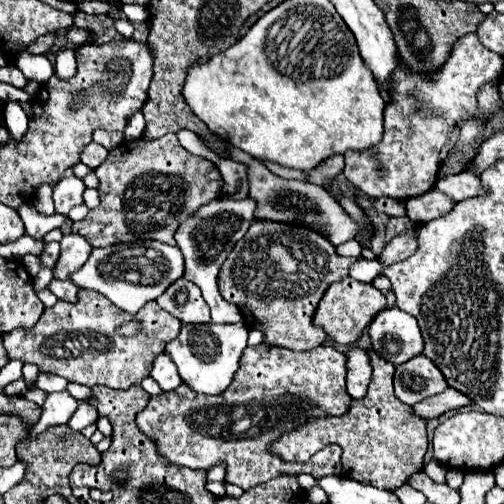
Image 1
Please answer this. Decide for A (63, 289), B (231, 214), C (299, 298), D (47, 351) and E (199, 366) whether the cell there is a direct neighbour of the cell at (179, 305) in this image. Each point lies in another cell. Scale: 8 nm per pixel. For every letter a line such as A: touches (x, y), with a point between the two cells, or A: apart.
A: apart
B: touches (201, 295)
C: apart
D: touches (168, 312)
E: touches (197, 323)

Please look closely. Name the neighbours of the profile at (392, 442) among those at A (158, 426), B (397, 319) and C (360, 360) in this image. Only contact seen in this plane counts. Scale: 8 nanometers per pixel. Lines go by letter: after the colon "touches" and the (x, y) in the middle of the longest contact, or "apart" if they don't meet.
A: touches (318, 450)
B: touches (382, 356)
C: touches (370, 377)

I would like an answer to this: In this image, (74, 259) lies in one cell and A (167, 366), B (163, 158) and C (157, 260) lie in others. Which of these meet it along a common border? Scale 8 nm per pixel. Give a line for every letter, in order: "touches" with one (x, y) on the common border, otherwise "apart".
A: apart
B: touches (83, 238)
C: touches (82, 266)

